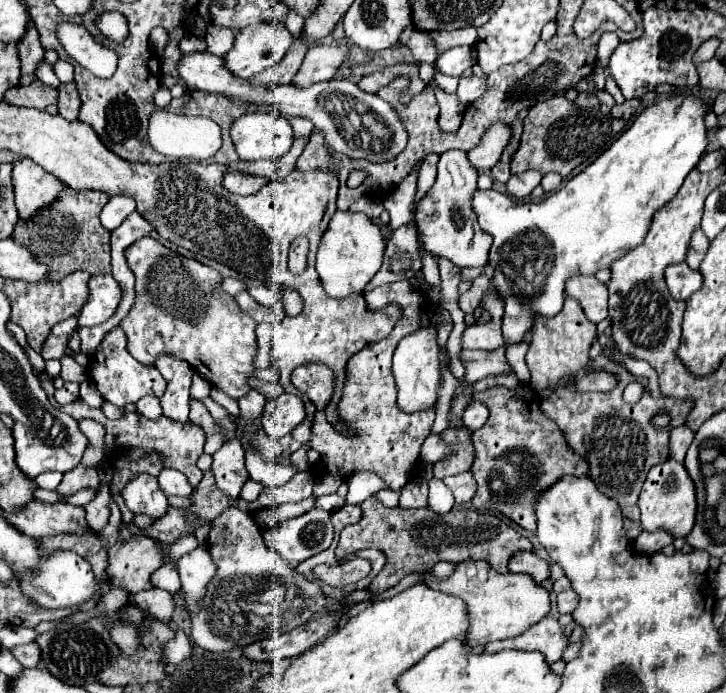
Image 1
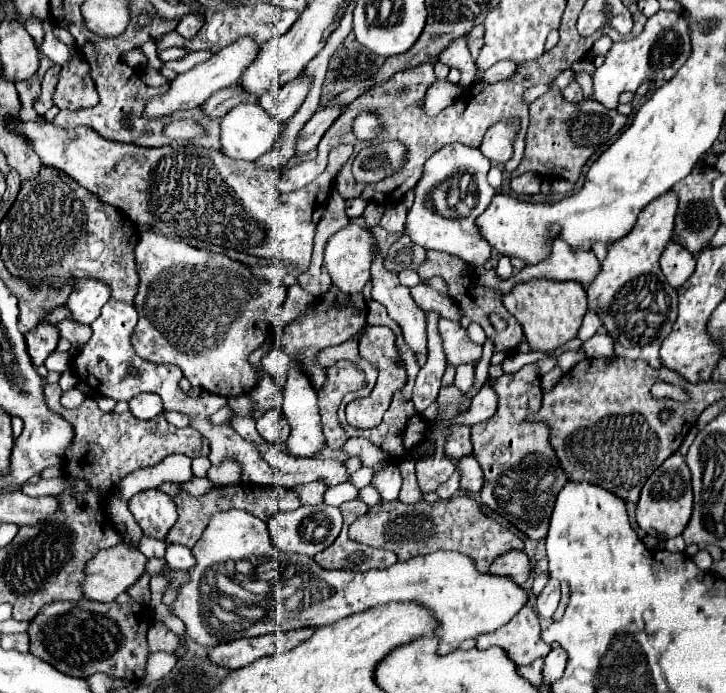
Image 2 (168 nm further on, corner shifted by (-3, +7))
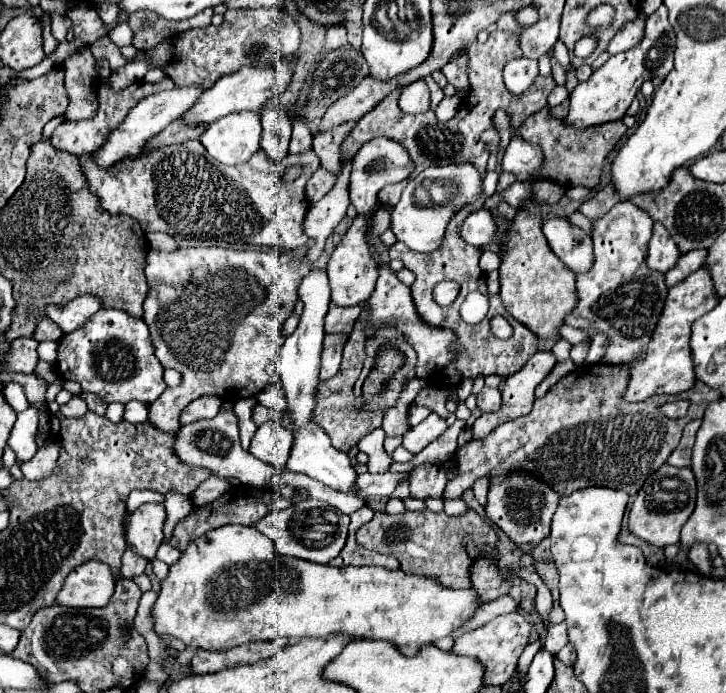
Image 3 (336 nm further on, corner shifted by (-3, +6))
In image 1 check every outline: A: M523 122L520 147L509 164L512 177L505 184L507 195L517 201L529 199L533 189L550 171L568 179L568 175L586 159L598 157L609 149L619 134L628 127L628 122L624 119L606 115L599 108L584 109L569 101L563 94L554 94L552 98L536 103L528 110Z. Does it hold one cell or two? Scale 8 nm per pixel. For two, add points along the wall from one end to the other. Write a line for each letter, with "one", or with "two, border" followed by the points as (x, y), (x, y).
A: two, border (512, 175), (528, 169), (538, 170), (543, 175)

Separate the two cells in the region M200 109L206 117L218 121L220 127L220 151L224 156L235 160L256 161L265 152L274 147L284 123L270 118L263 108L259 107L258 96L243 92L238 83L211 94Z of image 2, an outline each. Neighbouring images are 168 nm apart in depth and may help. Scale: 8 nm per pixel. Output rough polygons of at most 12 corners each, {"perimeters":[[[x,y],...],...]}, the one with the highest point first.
{"perimeters":[[[238,83],[211,94],[200,106],[209,119],[219,121],[231,107],[258,103]],[[258,103],[231,107],[218,121],[220,151],[256,161],[284,123]]]}

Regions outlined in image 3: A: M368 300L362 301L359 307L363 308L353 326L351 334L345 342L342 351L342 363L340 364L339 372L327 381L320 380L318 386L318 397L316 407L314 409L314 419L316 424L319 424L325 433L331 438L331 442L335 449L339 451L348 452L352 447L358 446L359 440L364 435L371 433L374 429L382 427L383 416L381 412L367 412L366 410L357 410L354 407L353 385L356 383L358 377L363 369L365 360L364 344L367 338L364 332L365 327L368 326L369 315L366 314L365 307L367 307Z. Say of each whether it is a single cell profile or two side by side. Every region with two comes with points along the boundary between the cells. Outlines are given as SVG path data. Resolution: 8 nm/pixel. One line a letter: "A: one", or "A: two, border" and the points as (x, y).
A: one

